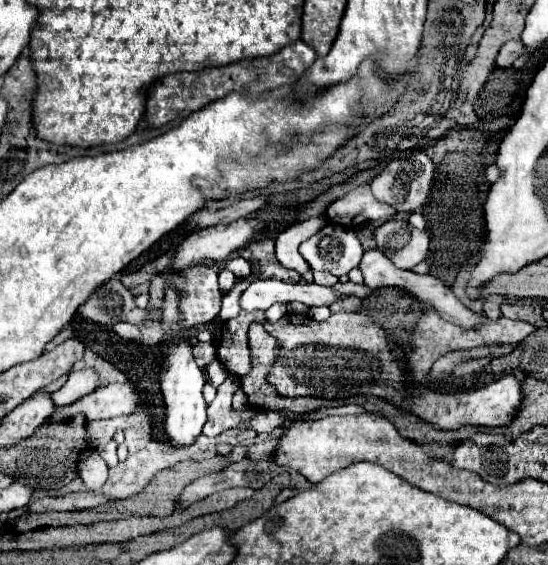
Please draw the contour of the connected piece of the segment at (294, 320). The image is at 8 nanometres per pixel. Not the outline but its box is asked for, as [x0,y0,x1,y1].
[217,311,523,429]

